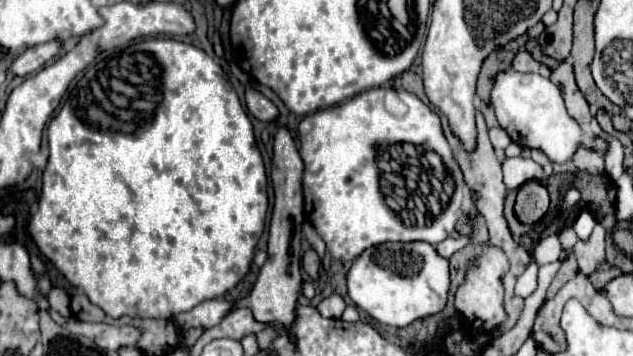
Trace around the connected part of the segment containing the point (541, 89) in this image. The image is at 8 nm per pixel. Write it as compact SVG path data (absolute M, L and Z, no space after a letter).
M514 69L502 71L496 75L492 97L496 119L500 127L522 147L540 149L552 163L566 163L572 155L584 147L596 153L606 153L608 143L602 137L586 133L568 113L562 101L560 89L546 77L538 73L518 73Z

